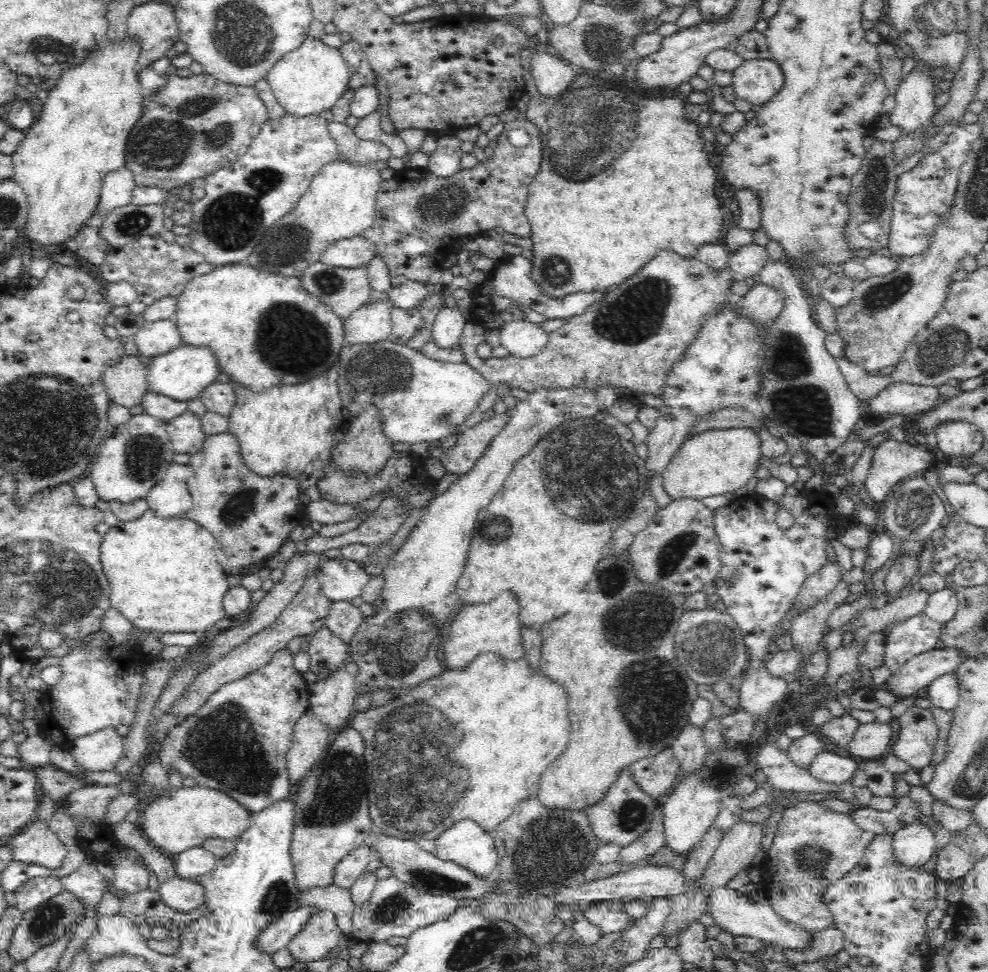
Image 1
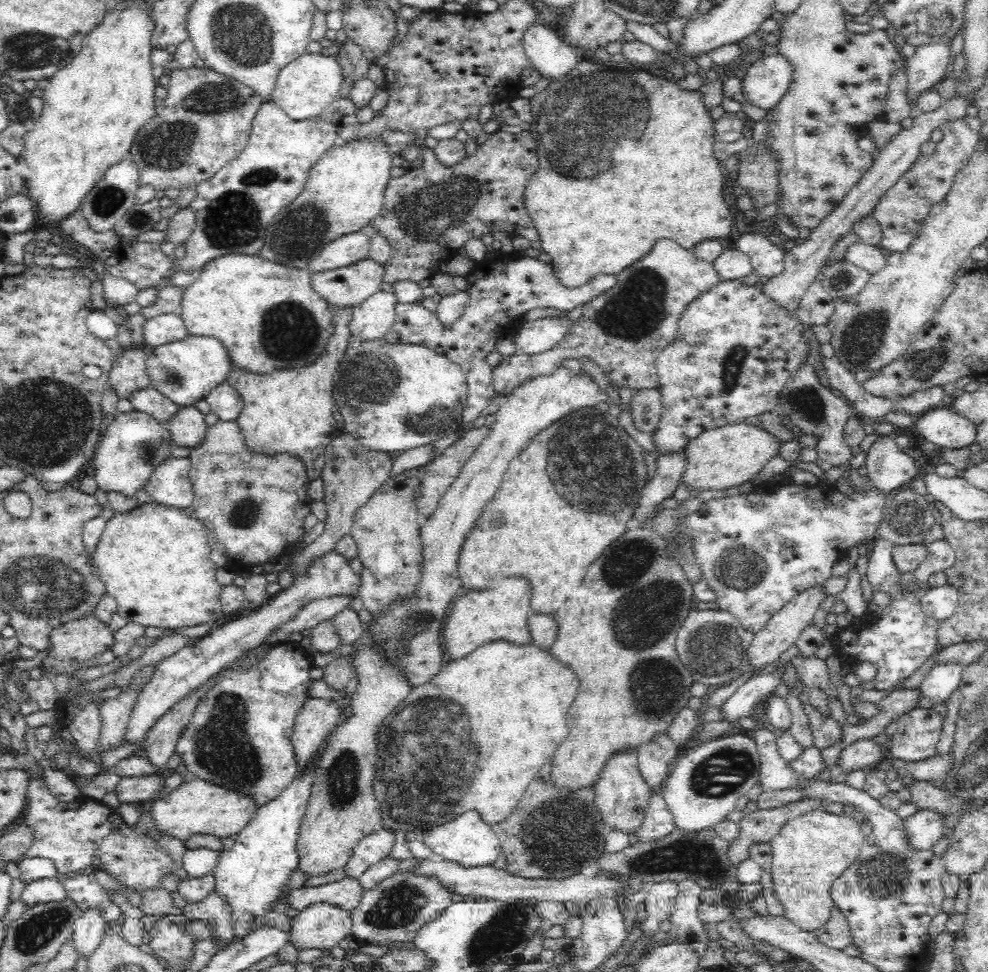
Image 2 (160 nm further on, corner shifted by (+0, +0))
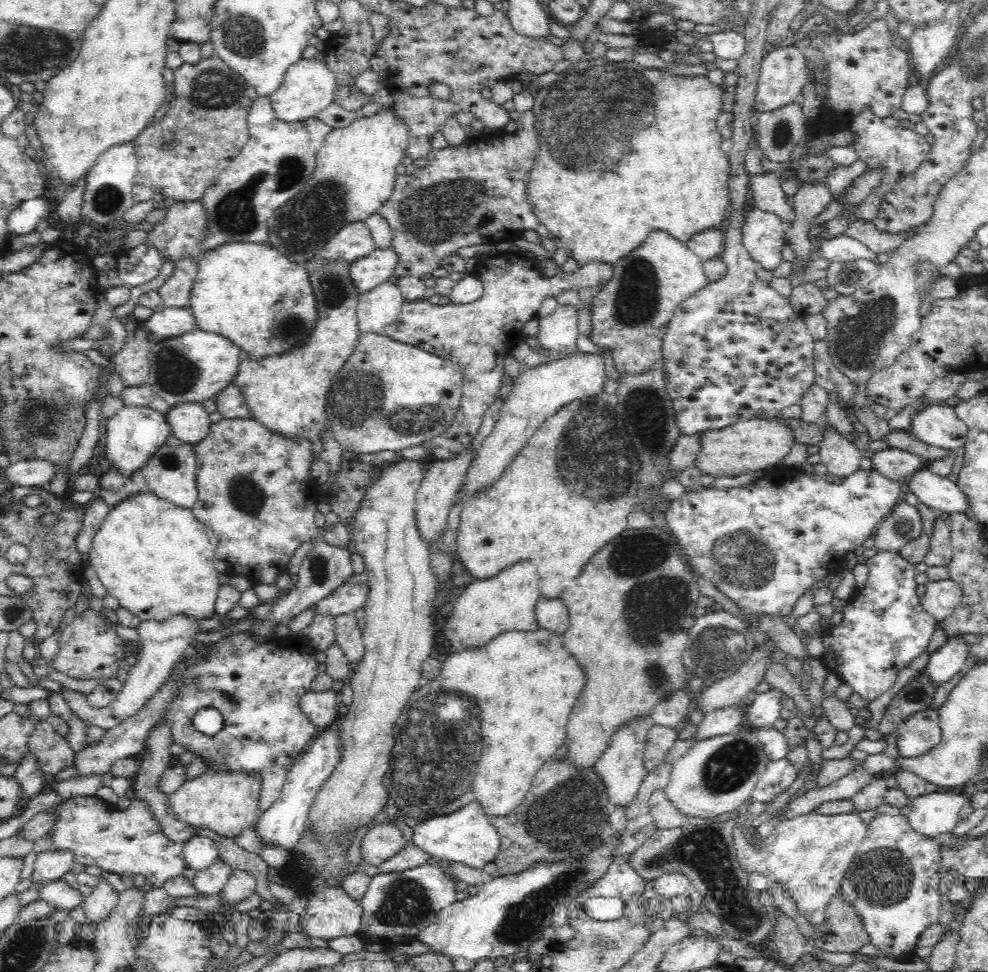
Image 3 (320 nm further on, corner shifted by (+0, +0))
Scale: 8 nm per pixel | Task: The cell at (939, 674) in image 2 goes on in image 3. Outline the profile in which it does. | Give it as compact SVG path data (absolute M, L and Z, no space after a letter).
M950 636L928 659L924 668L930 679L938 684L948 681L954 674L962 671L966 660L971 656L971 645L964 639Z

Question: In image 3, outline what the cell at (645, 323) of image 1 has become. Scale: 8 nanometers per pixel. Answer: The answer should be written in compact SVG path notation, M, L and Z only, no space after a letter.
M654 230L649 232L648 238L640 246L616 260L611 267L612 276L608 286L597 290L596 298L592 298L594 316L591 316L591 321L594 328L591 341L610 350L620 374L642 375L652 370L653 364L663 358L663 338L679 304L709 283L703 271L703 260L668 232Z

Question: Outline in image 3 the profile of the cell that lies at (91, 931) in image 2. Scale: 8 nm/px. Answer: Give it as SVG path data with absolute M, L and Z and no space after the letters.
M110 876L100 878L99 884L95 886L90 896L84 900L83 909L86 911L88 923L100 922L106 919L110 912L116 907L119 900L119 892L114 889Z

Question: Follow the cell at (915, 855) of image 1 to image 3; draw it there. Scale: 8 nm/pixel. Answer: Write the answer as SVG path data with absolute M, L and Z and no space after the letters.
M961 790L920 794L911 799L907 819L916 832L937 839L938 834L953 831L968 799L968 792Z

